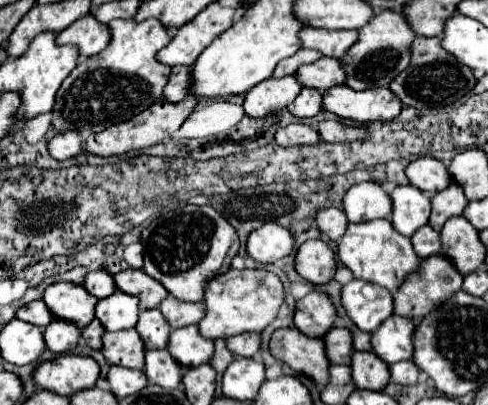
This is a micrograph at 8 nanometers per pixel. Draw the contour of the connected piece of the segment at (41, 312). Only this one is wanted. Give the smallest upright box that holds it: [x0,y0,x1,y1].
[16,300,52,326]

